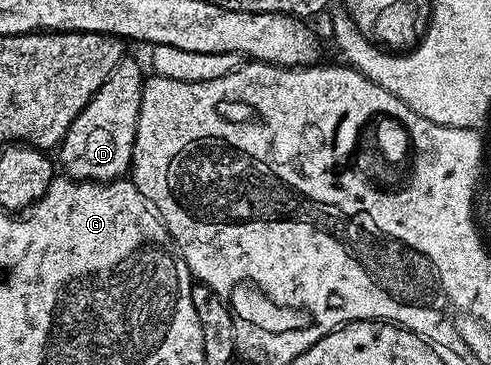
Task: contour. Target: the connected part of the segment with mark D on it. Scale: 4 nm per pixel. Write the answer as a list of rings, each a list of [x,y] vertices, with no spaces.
[[[124,58],[108,74],[104,86],[96,90],[88,106],[80,110],[76,122],[68,126],[68,134],[57,149],[56,160],[65,175],[72,180],[105,182],[121,180],[131,171],[143,83],[141,66],[130,58]]]

